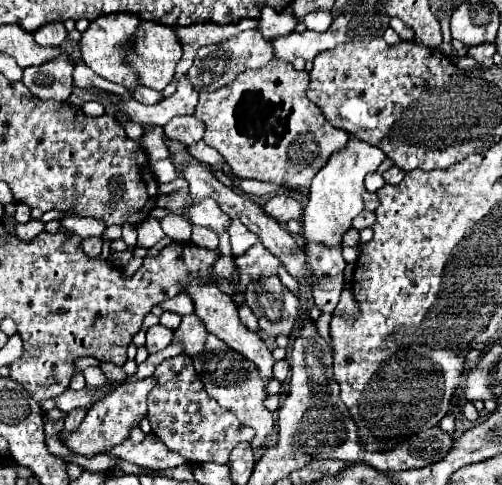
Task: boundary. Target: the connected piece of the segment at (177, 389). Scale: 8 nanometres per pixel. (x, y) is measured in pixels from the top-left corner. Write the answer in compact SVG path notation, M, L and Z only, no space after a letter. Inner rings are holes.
M178 355L172 359L166 359L162 365L158 365L154 377L158 379L158 385L152 389L148 397L148 421L152 427L152 433L156 435L171 451L176 451L184 457L190 457L192 463L204 463L214 461L220 465L228 463L230 451L240 443L252 441L252 427L242 425L232 411L224 411L214 399L210 399L204 391L204 385L200 383L198 375L194 373L192 359L186 355Z

